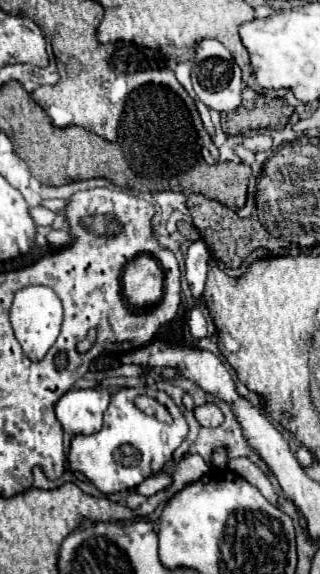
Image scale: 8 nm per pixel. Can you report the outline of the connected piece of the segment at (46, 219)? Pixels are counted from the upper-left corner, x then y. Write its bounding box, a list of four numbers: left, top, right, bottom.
[29,206,55,226]

